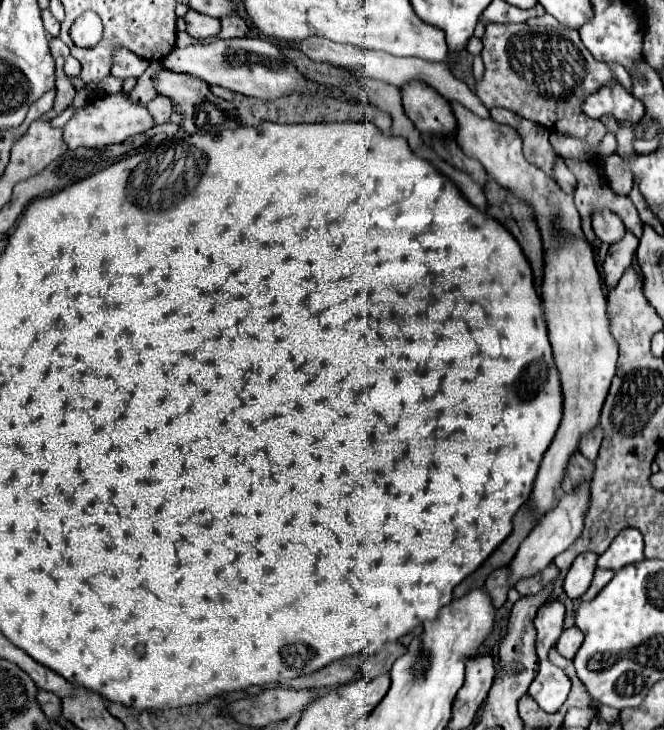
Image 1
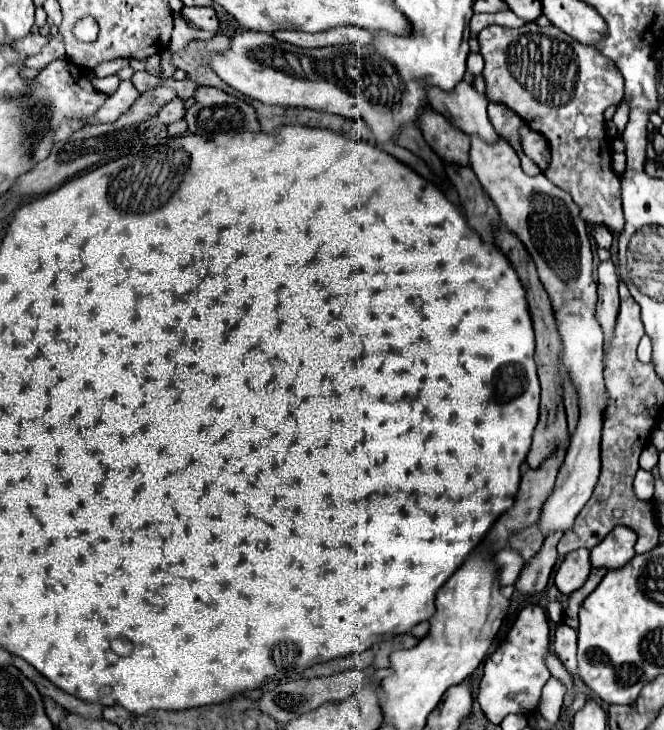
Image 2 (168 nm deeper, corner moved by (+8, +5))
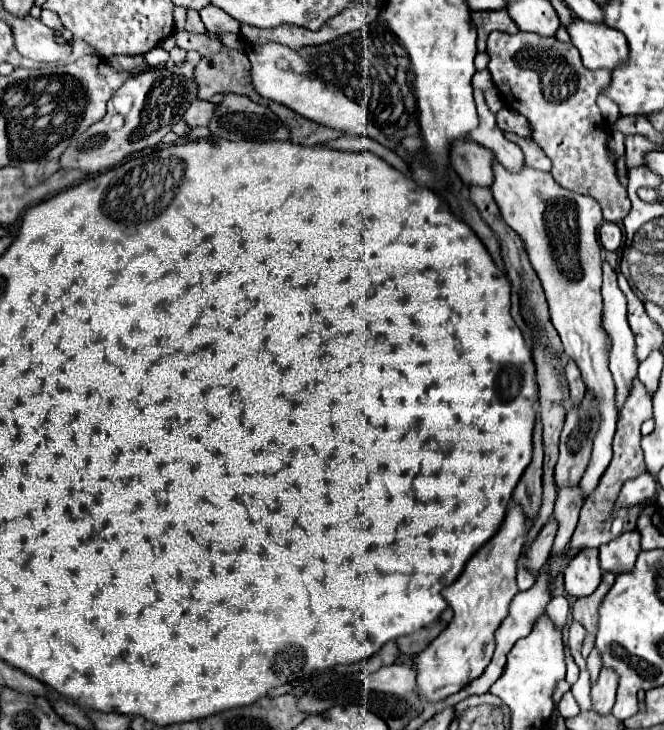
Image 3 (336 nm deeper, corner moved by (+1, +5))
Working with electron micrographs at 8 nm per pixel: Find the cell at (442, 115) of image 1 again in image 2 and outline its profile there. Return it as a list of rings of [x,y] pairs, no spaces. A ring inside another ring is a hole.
[[[434,108],[420,110],[418,128],[422,130],[424,140],[436,154],[446,158],[448,162],[468,164],[468,136],[462,130],[454,128]]]

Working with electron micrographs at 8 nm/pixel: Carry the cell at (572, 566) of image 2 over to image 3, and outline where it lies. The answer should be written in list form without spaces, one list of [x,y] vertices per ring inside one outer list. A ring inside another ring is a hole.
[[[585,548],[565,568],[565,590],[575,598],[589,596],[599,586],[601,576],[603,570],[599,566],[599,550]]]

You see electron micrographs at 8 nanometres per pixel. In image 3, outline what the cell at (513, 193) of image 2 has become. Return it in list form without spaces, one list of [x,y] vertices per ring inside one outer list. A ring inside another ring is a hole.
[[[499,162],[493,164],[493,172],[495,180],[491,192],[503,220],[521,236],[525,244],[529,262],[545,290],[551,322],[563,340],[565,356],[577,362],[587,388],[599,396],[601,428],[593,442],[591,462],[579,482],[583,494],[589,496],[609,466],[617,422],[615,386],[607,368],[609,356],[605,352],[605,332],[601,330],[601,248],[597,244],[597,226],[603,222],[601,208],[591,196],[581,196],[561,188],[549,172],[537,172],[525,166],[519,174],[513,174]]]

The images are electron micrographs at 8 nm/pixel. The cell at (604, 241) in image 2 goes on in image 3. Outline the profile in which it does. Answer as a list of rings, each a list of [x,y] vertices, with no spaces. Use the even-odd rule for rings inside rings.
[[[603,222],[599,228],[599,240],[605,250],[617,250],[621,246],[621,228],[613,222]]]

